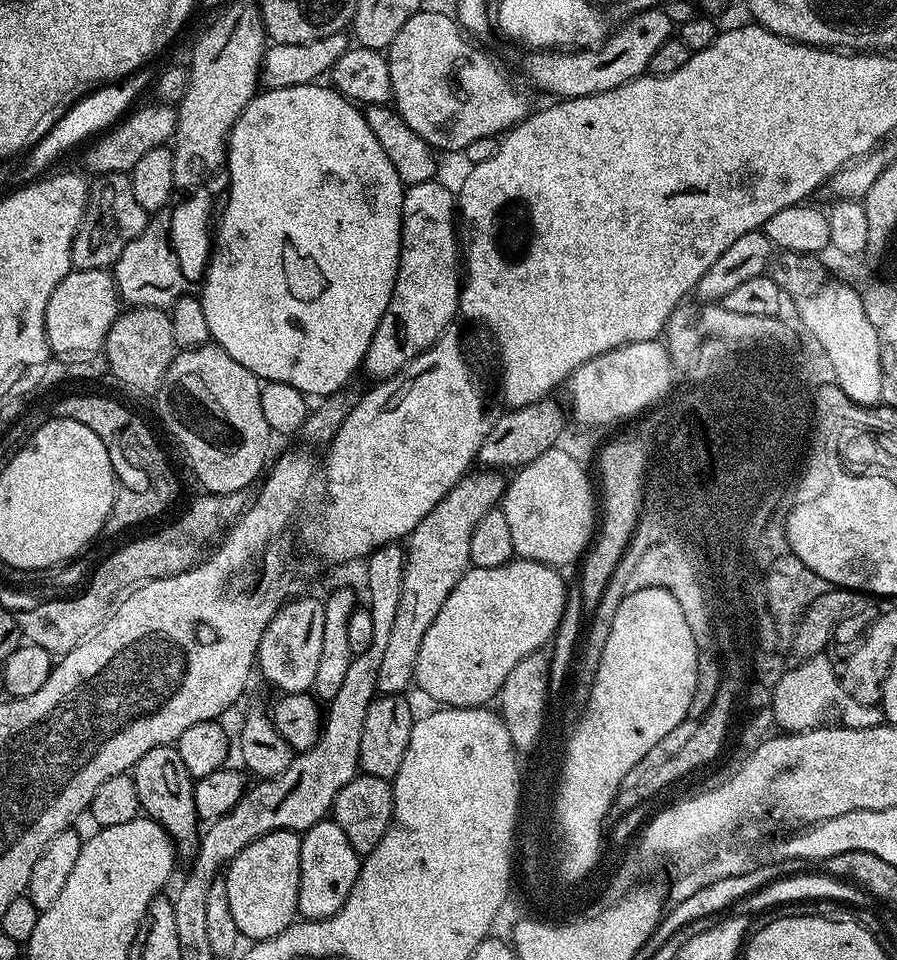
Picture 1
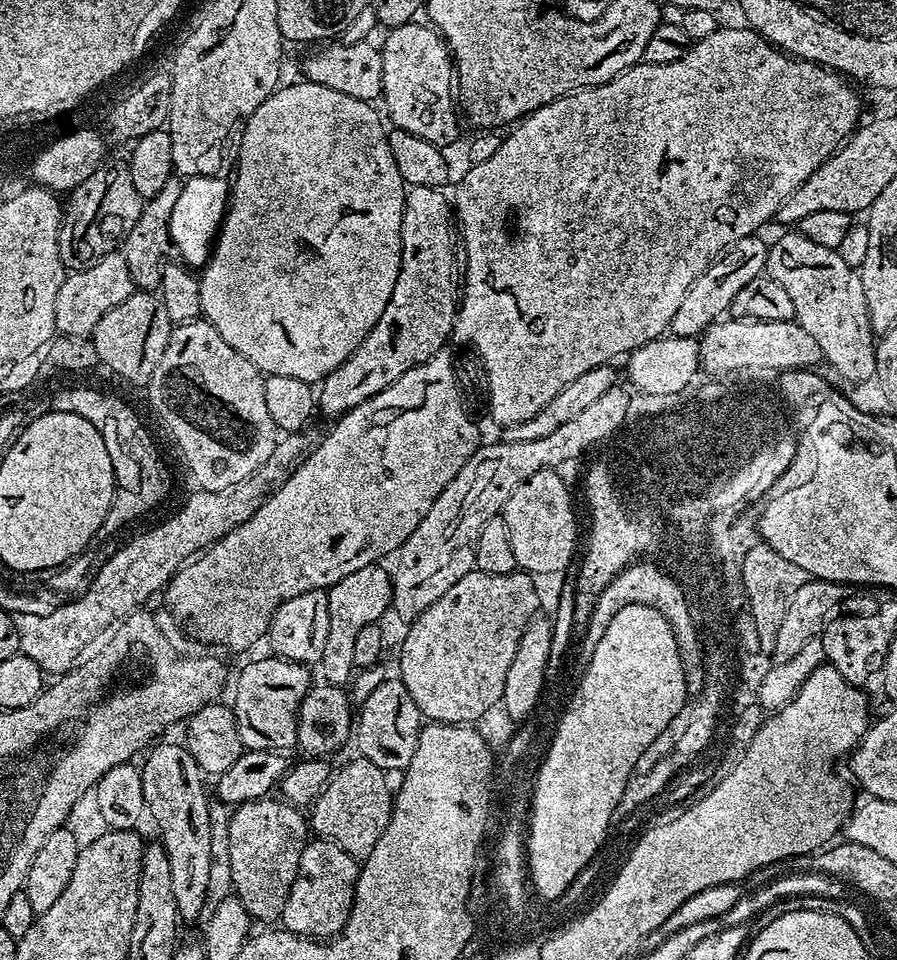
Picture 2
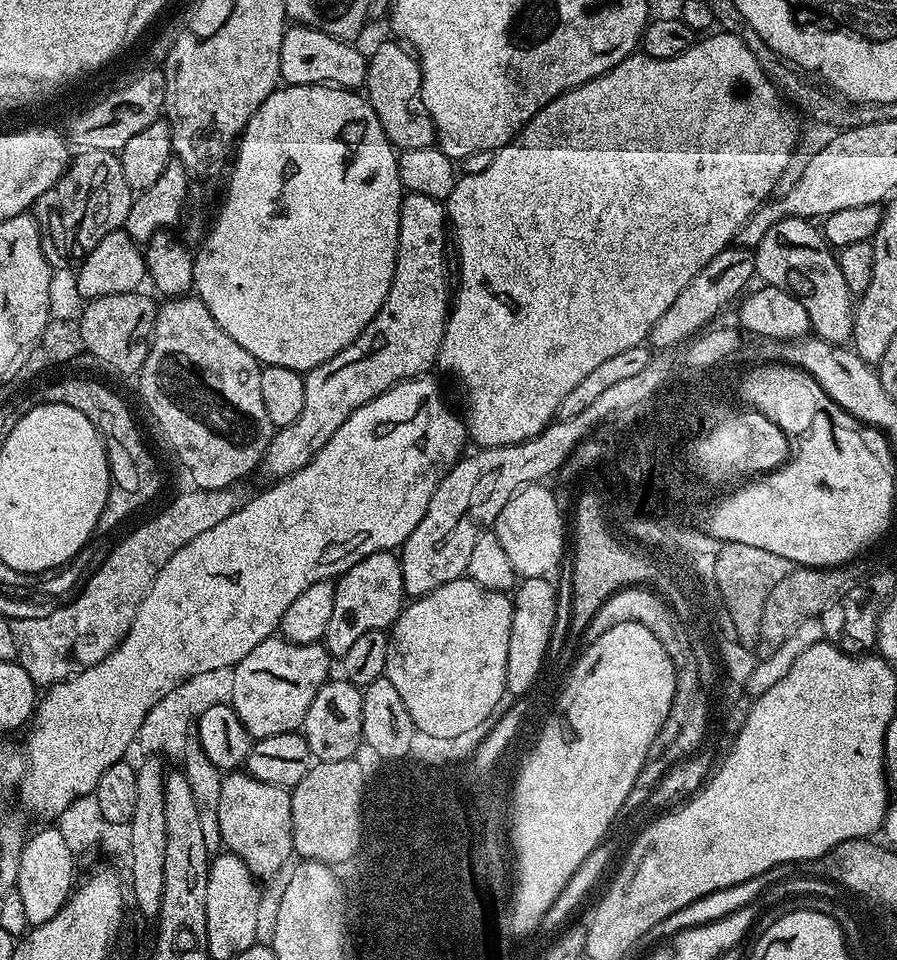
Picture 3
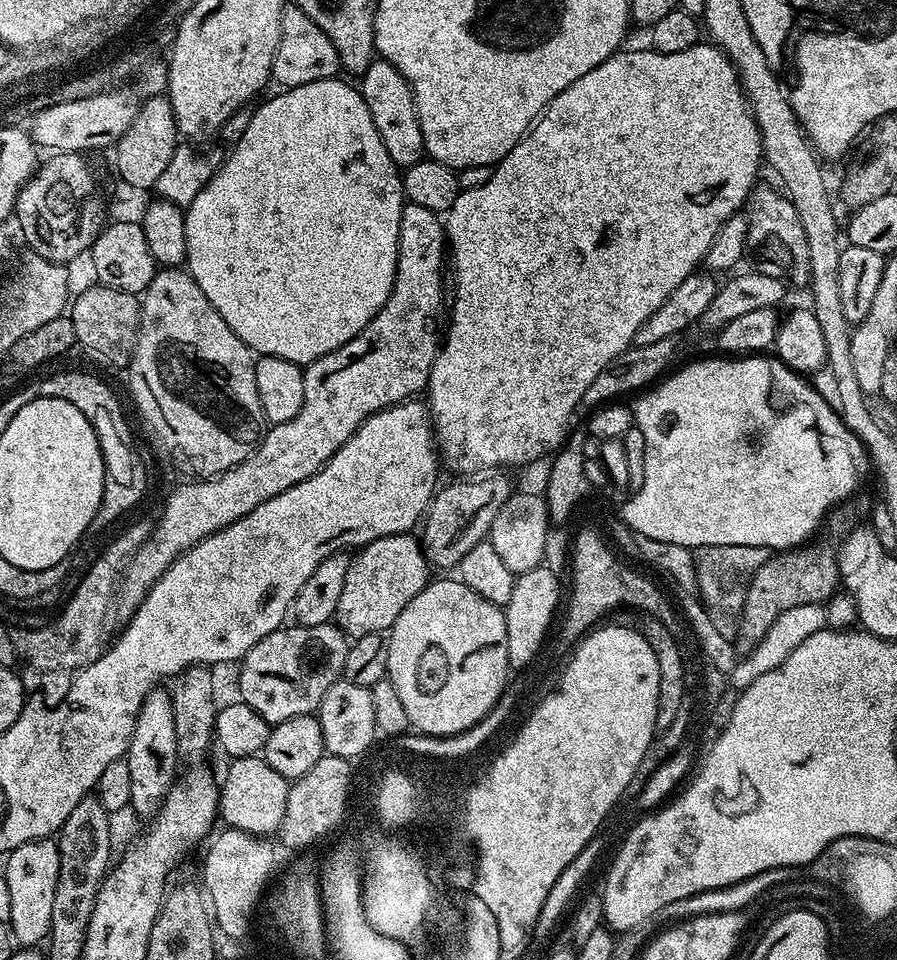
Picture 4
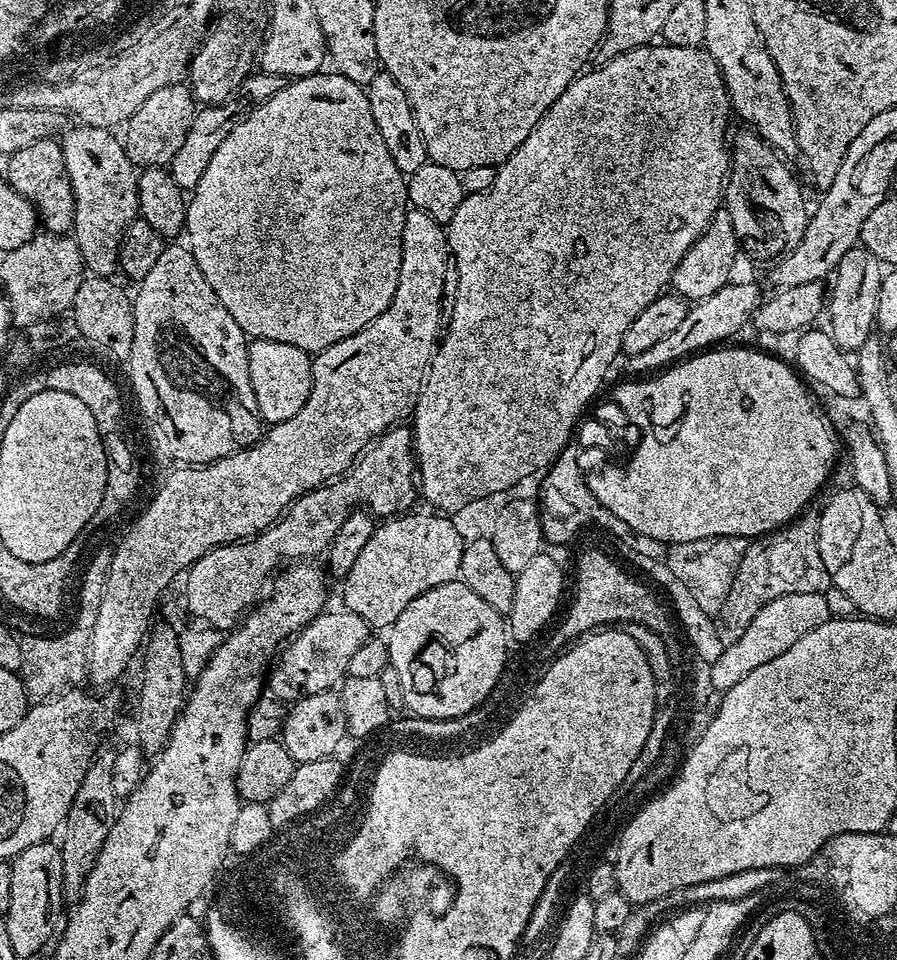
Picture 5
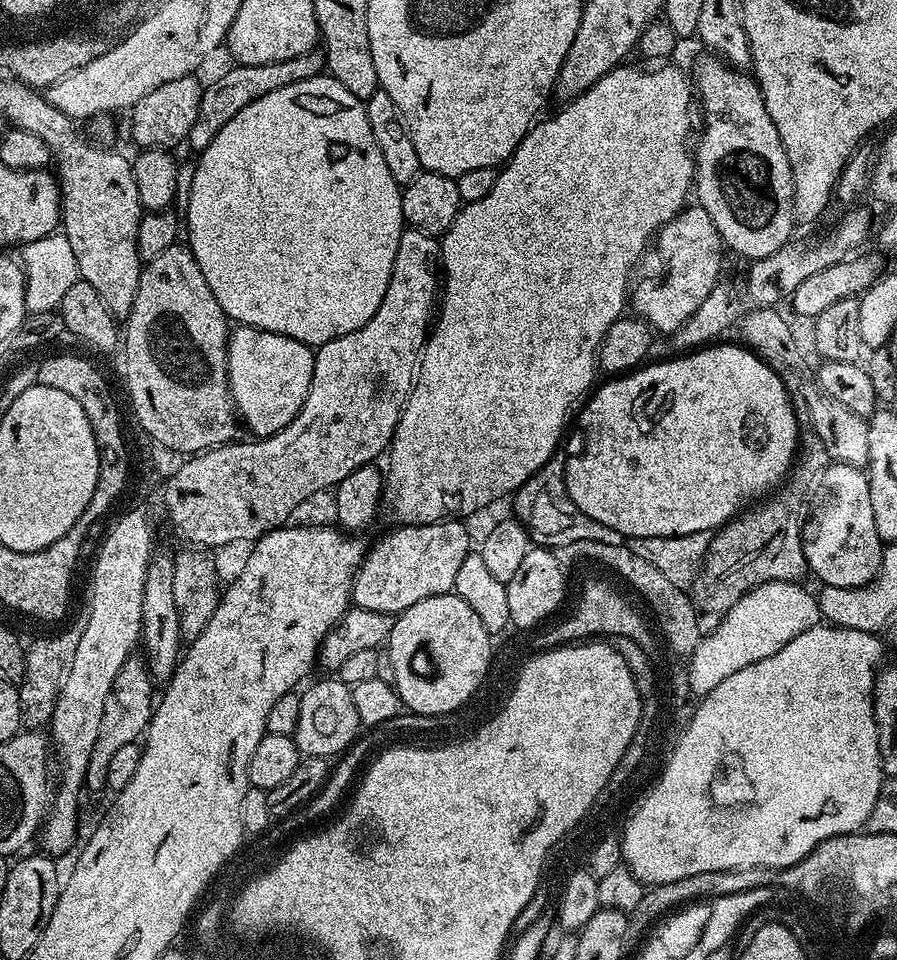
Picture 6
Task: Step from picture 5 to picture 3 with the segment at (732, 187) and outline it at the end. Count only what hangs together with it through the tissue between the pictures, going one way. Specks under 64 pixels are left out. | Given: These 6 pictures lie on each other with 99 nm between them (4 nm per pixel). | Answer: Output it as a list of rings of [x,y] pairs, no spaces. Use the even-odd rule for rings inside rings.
[[[786,218],[770,230],[754,249],[756,276],[767,287],[781,288],[797,296],[806,306],[806,314],[812,323],[811,331],[819,339],[832,344],[847,345],[852,339],[852,314],[854,297],[842,278],[837,253],[833,251],[824,233],[813,221],[802,218]]]

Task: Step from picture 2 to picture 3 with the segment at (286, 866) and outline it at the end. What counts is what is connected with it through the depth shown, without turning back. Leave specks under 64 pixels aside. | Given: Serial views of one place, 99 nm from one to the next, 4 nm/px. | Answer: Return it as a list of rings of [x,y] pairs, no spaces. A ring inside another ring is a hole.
[[[232,770],[222,779],[222,795],[218,798],[218,830],[221,845],[242,860],[256,878],[276,876],[288,859],[293,859],[291,791],[254,778],[247,770]]]

